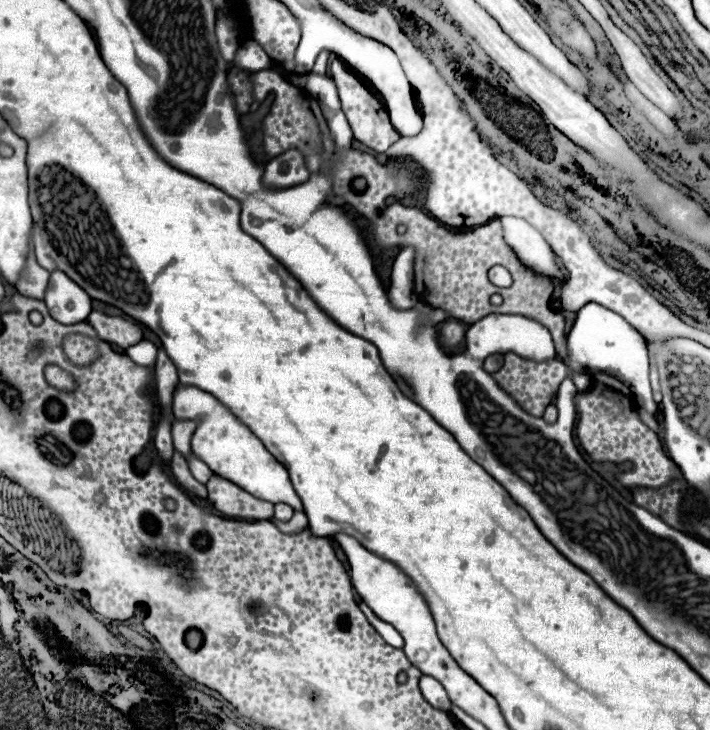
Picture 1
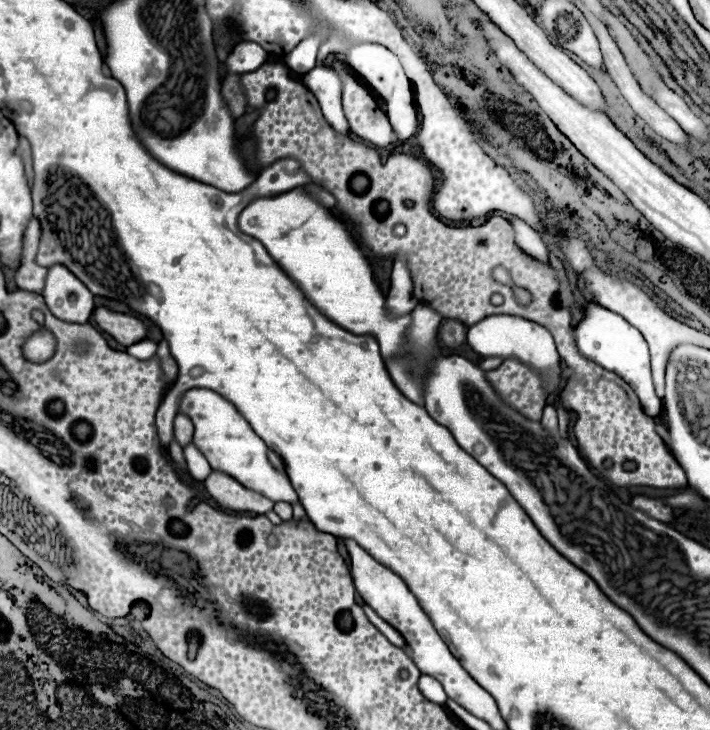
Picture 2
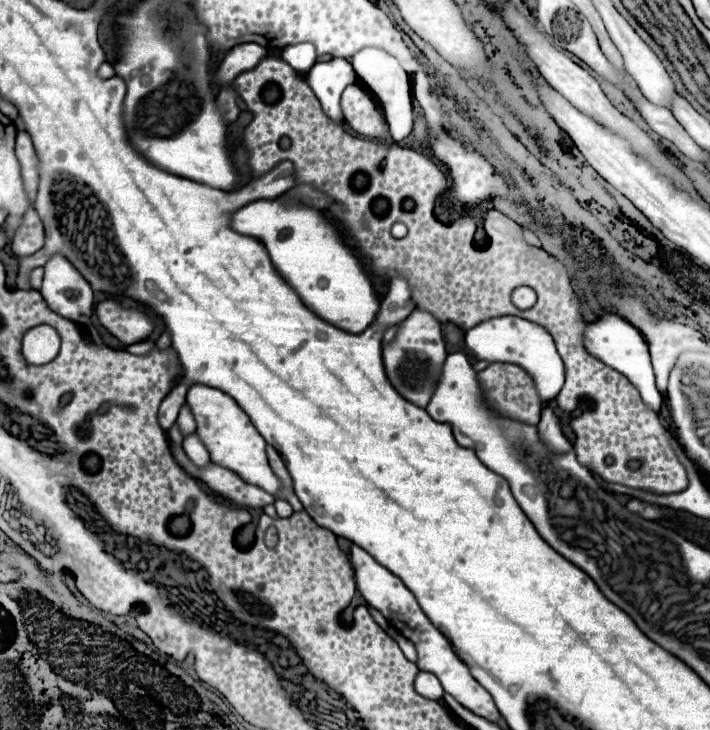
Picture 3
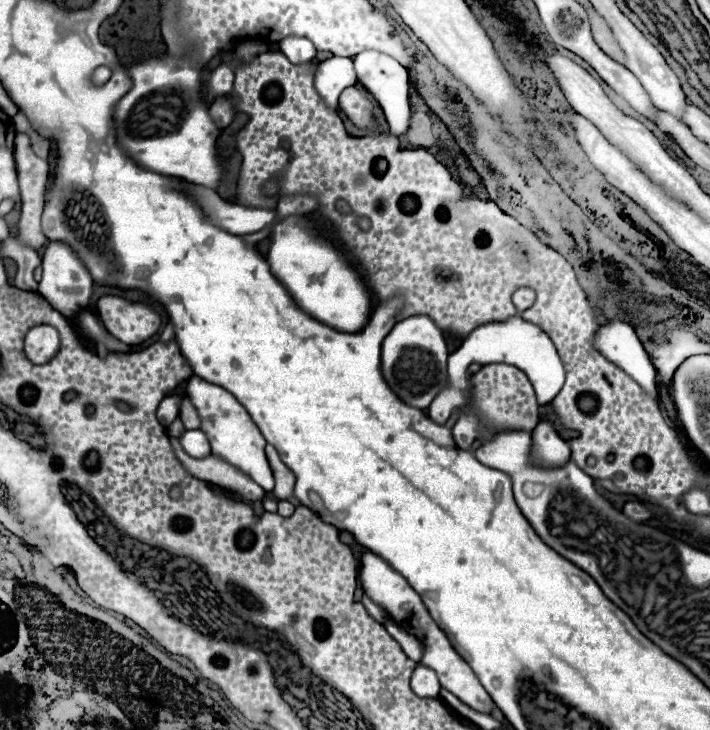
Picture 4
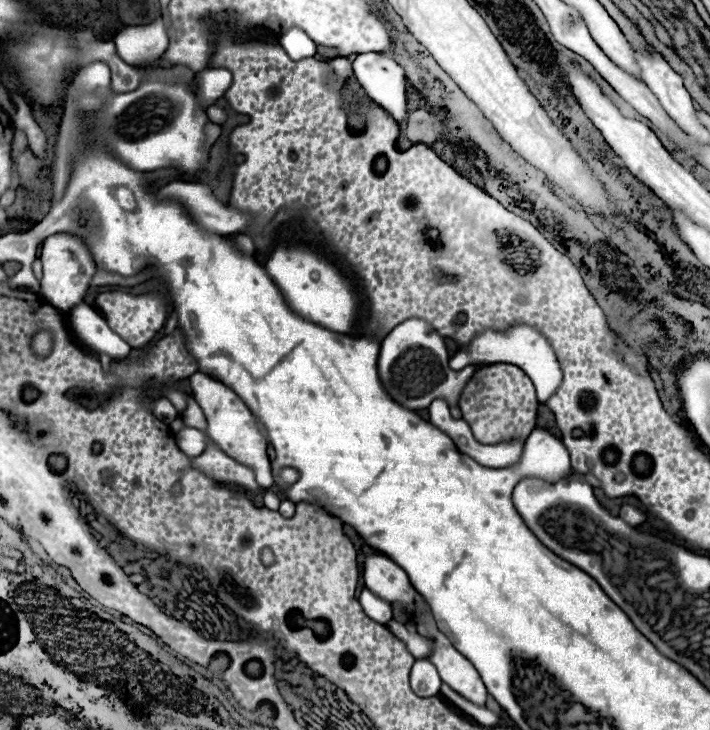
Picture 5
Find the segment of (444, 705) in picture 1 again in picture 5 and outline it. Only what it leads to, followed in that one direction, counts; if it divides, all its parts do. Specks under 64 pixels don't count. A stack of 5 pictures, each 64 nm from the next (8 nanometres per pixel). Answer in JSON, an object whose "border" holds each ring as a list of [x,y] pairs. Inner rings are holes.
{"border":[[[422,658],[422,660],[416,660],[412,666],[410,684],[418,696],[430,698],[439,695],[442,680],[440,680],[436,668],[426,658]]]}

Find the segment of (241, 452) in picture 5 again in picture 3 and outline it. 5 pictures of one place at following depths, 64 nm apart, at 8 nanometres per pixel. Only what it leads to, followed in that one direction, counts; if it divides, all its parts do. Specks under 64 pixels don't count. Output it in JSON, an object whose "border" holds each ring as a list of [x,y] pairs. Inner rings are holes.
{"border":[[[194,384],[188,390],[186,406],[194,414],[194,420],[198,424],[196,434],[202,440],[202,444],[206,446],[212,464],[234,470],[242,480],[246,480],[246,484],[254,484],[272,496],[276,496],[280,492],[282,482],[268,466],[264,438],[258,434],[258,430],[252,426],[248,416],[230,396],[226,396],[224,392],[220,392],[216,388]]]}

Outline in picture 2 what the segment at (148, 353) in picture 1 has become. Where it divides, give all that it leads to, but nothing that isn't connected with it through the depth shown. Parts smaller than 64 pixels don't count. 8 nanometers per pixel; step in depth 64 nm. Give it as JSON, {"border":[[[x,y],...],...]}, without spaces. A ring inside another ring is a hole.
{"border":[[[142,340],[138,344],[132,344],[126,352],[138,360],[150,360],[156,354],[156,344],[150,340]]]}

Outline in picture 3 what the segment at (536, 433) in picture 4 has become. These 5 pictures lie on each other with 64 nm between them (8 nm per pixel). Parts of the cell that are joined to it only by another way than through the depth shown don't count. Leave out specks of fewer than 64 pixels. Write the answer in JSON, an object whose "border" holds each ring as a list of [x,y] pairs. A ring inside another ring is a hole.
{"border":[[[546,408],[542,412],[542,420],[538,422],[538,430],[540,430],[544,442],[550,446],[550,450],[562,453],[572,449],[571,443],[563,436],[560,420],[552,408]]]}

